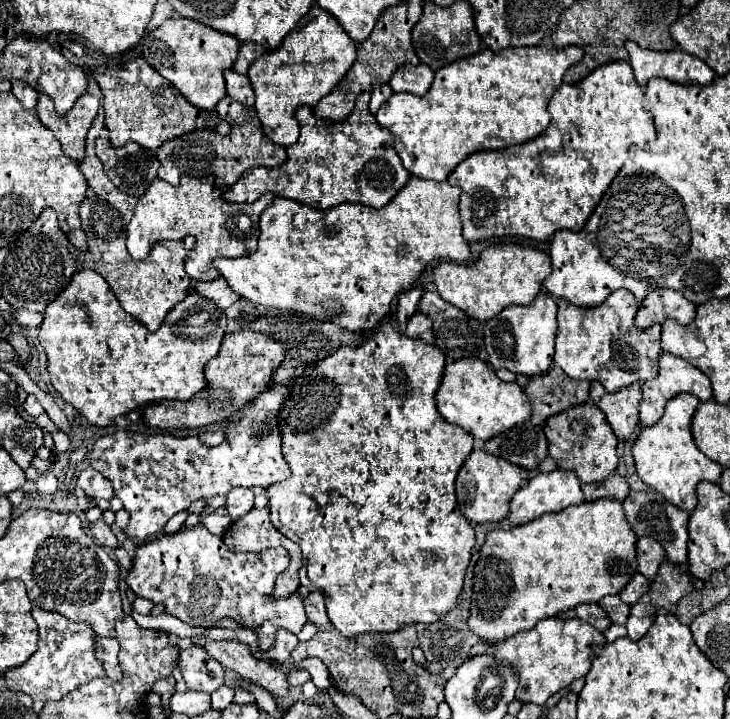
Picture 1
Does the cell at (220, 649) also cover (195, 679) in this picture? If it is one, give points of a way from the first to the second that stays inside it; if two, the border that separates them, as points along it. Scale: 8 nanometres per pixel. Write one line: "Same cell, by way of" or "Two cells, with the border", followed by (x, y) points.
Two cells, with the border (193, 645), (200, 645), (202, 648), (205, 648), (212, 655), (212, 658), (215, 658), (216, 660), (218, 660), (218, 662), (221, 662), (226, 669)

